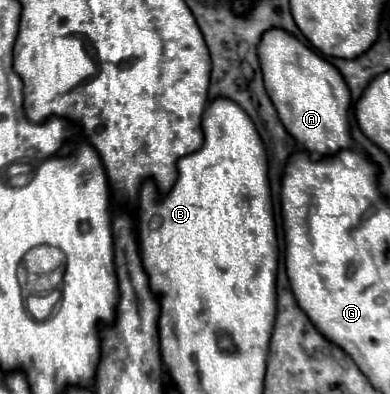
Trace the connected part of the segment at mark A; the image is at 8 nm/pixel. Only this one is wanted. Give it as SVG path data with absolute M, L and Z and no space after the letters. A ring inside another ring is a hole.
M276 28L262 36L258 56L266 92L272 98L284 128L300 142L302 150L312 160L336 156L340 150L354 148L348 124L350 92L340 72L328 60L306 48L288 32Z

